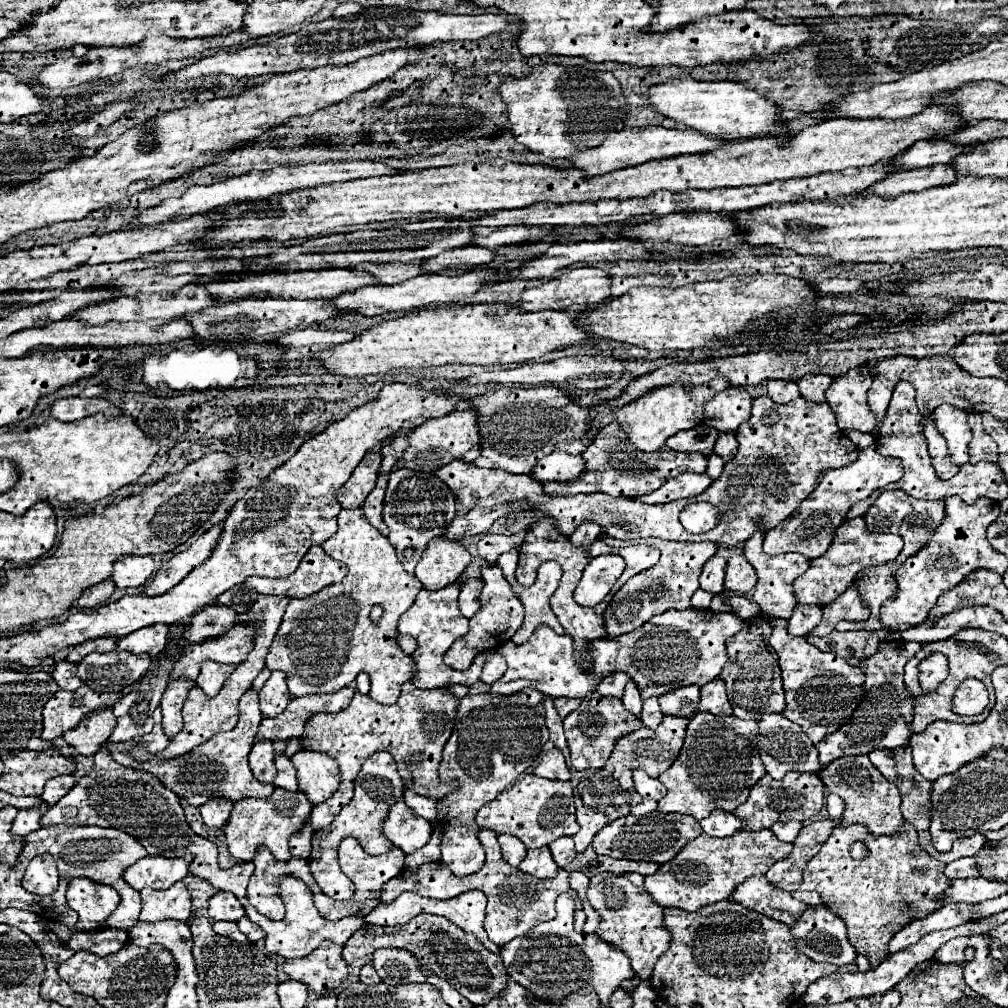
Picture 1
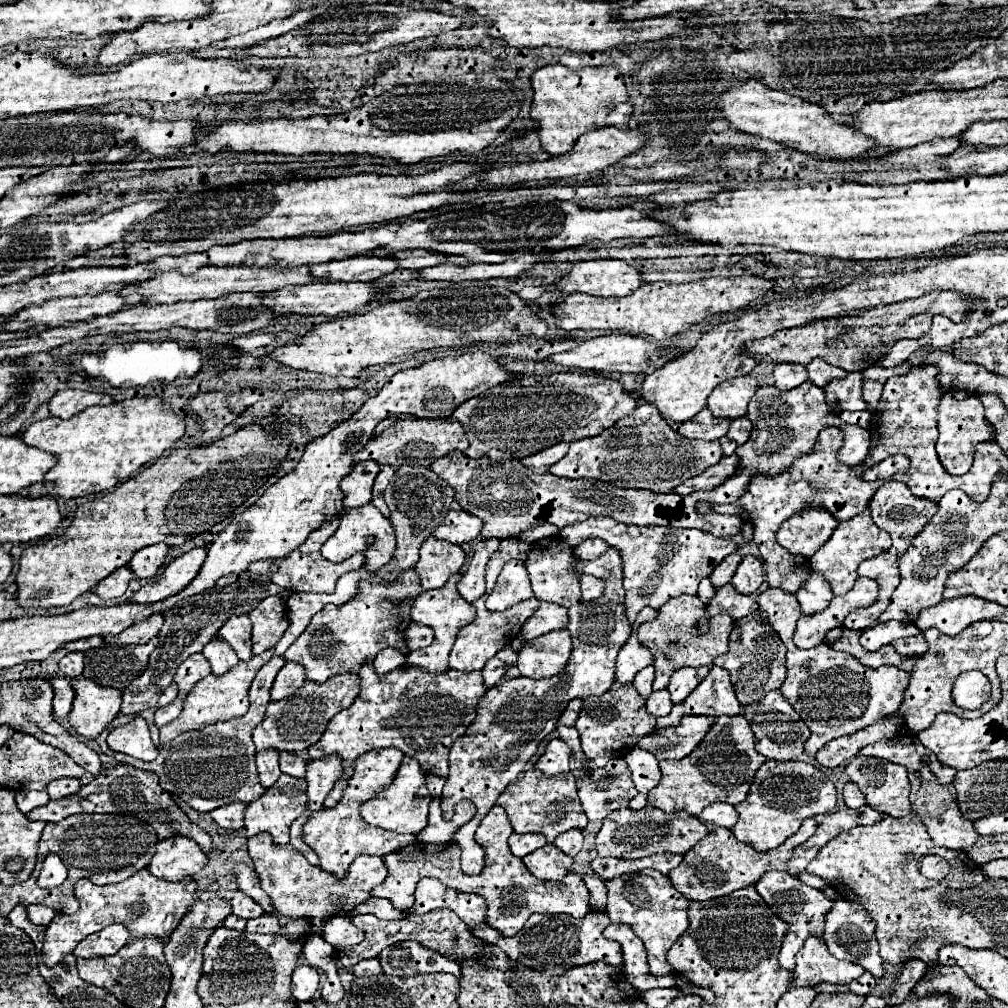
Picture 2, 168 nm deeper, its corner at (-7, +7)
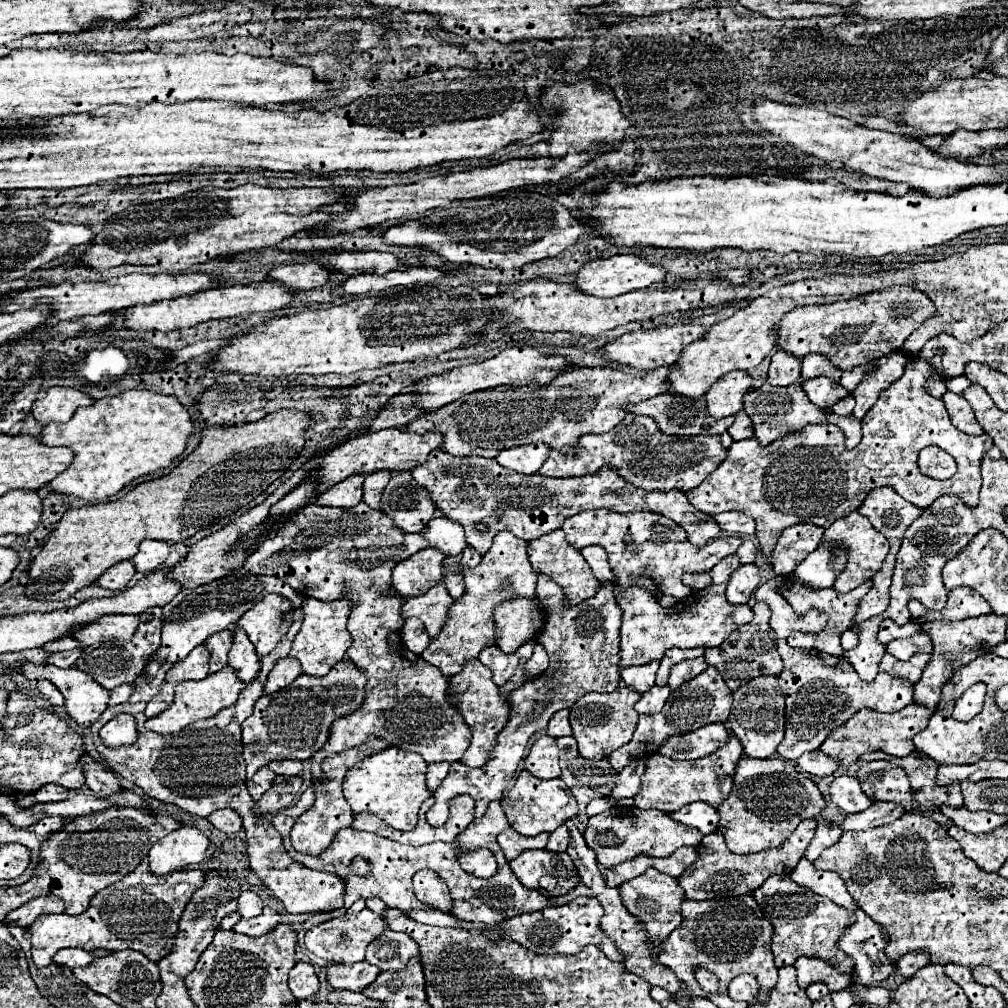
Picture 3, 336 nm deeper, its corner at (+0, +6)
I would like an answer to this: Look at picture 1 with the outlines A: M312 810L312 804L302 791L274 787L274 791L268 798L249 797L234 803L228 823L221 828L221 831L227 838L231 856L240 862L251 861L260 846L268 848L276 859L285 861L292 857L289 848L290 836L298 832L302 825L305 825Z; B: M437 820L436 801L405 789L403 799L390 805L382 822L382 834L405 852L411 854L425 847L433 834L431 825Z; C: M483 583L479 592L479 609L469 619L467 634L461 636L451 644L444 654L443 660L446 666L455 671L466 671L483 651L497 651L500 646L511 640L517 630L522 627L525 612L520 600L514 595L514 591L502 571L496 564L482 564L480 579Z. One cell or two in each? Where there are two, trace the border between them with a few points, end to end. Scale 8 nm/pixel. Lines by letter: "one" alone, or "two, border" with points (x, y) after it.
A: one
B: two, border (404, 799), (404, 802), (415, 813), (431, 822)
C: one

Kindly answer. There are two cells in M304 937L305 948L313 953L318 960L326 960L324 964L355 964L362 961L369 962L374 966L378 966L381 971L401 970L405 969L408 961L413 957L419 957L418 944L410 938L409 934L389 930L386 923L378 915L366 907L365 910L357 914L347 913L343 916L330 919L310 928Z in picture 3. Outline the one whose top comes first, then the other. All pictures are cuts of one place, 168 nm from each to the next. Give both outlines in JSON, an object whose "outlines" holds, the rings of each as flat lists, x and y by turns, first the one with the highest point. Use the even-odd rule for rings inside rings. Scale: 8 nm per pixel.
{"outlines":[[[366,907,357,914,347,913,343,916,330,919,310,928,305,934,304,944,309,952,313,953,318,960,326,960,324,964,355,964,365,961,366,948,380,933,388,930,386,923,378,915]],[[388,929,367,946,365,962,381,971,401,970,413,957,419,957,419,948,410,935]]]}

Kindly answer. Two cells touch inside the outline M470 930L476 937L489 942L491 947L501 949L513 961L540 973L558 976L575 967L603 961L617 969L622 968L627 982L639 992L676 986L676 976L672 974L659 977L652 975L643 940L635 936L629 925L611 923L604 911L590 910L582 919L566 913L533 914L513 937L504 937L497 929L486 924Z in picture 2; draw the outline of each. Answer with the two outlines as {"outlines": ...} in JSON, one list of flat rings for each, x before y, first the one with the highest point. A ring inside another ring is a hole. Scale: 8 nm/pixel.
{"outlines":[[[590,910,589,914,582,919,566,913,533,914,521,931,513,937,504,937,497,929,486,924,470,928,470,930,476,937,489,942,491,947,498,947,510,959,525,965,528,969,558,976,575,967,588,965,594,961,603,961,617,969,623,968,621,945,606,939,603,935,603,931,610,923,611,921,604,911]],[[610,923,603,931,610,941,617,942,622,948,623,974,627,982,639,992,653,988,671,988,676,986,676,976,652,975,647,962,647,953,642,939,638,939,629,925]]]}

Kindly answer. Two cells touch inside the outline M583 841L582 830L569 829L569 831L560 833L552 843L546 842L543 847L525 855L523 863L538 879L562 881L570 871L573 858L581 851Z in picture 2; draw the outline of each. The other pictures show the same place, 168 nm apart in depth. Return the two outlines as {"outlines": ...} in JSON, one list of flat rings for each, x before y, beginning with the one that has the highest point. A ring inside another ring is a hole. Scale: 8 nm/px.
{"outlines":[[[569,829,564,833,560,833,552,842,553,845,561,849,563,853,569,857,575,858,575,855,581,851,584,844,583,831,579,829]],[[546,842,543,847,525,855,523,863,538,879,559,882,570,871,573,858,563,853,553,843]]]}

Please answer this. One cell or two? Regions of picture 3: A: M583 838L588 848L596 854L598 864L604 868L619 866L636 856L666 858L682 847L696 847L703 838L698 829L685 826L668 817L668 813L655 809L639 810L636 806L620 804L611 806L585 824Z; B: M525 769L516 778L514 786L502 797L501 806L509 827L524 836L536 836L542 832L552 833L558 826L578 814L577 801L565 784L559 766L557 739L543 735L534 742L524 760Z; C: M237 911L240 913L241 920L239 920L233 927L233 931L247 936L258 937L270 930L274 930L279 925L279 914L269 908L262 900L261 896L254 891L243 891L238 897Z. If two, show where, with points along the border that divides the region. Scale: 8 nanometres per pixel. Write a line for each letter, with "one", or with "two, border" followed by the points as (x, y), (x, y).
A: one
B: two, border (524, 769), (527, 769), (538, 778), (549, 779), (551, 777), (558, 777)
C: two, border (265, 904), (258, 915), (241, 919)

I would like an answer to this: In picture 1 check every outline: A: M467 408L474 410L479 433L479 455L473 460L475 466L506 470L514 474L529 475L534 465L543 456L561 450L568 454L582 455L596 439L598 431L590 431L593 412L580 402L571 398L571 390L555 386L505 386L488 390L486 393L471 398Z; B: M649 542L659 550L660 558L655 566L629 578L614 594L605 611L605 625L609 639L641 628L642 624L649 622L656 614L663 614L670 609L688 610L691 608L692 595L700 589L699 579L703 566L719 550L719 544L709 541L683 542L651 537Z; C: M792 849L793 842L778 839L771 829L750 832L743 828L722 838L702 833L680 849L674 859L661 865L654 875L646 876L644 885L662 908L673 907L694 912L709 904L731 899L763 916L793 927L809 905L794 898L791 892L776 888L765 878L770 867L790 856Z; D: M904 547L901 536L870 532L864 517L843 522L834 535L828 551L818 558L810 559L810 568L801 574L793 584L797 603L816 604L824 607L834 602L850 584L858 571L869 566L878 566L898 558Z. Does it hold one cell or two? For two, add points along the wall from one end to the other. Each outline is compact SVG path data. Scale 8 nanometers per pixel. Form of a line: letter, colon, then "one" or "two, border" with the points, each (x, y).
A: one
B: one
C: two, border (764, 875), (757, 874), (747, 877), (731, 893), (731, 898)
D: one

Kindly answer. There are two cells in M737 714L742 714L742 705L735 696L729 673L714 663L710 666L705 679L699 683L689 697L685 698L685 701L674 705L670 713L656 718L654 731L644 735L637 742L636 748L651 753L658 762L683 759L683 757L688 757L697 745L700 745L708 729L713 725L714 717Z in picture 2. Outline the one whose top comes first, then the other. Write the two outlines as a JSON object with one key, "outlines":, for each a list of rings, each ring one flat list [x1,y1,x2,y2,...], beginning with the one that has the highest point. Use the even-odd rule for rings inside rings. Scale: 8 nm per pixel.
{"outlines":[[[717,663,710,666,705,679,685,701,674,705,670,713,657,717,655,728,668,728,680,723,684,716,732,716,742,714,729,673]],[[684,716,676,726,654,728,637,742,636,748,651,753,658,762,683,759,700,745,713,723,712,716]]]}

